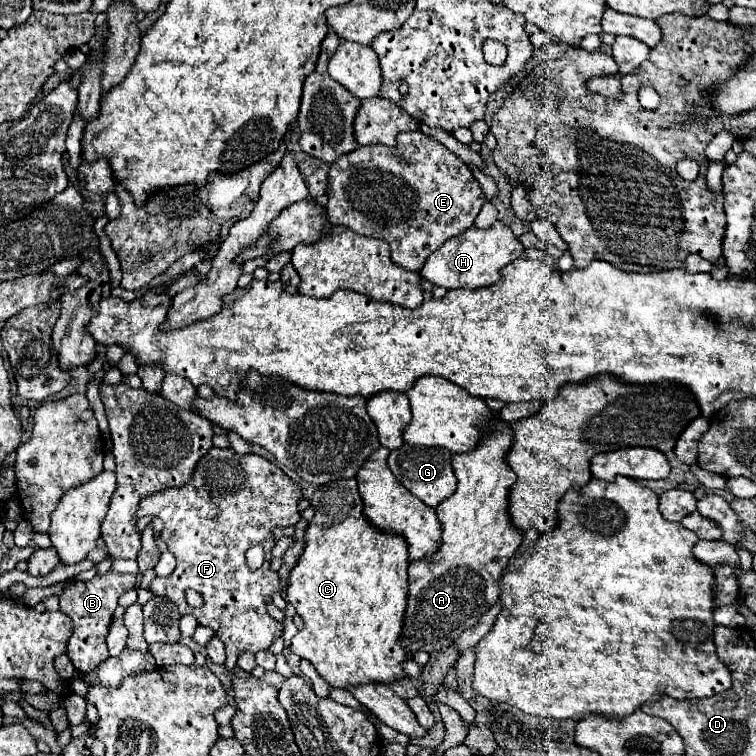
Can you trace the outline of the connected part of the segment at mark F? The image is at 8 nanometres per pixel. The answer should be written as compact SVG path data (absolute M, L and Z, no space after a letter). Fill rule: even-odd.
M212 446L204 458L196 464L196 470L186 486L180 488L168 488L160 490L156 494L150 494L148 498L142 498L136 518L142 516L158 516L164 522L164 528L160 532L160 538L168 544L168 550L176 556L178 566L174 572L166 578L154 578L150 584L150 590L154 594L166 594L180 610L180 614L192 614L200 626L208 626L216 632L216 636L226 646L226 668L236 668L236 658L244 652L256 654L258 650L268 650L272 642L282 636L284 624L274 620L268 614L268 602L272 600L274 592L280 592L280 582L276 572L270 570L272 560L272 528L274 526L294 526L300 520L298 514L298 502L302 498L302 488L292 478L288 478L276 464L270 460L258 456L258 454L238 454L232 448L216 448ZM250 546L262 546L266 552L264 564L258 570L250 570L246 564L246 550ZM194 588L204 596L204 606L194 610L186 602L186 590Z

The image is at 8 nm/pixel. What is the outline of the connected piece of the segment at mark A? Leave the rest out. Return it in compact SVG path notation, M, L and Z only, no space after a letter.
M496 420L496 430L492 434L486 434L478 448L456 454L452 460L454 474L458 478L458 488L452 496L448 496L440 506L436 508L436 514L444 526L444 540L442 546L430 554L428 558L412 560L408 568L408 606L404 614L404 626L400 634L400 646L414 654L418 650L426 650L428 654L442 650L444 646L452 644L462 632L476 626L480 616L488 612L498 602L500 588L498 580L508 564L508 560L516 554L516 550L522 544L522 530L514 528L508 518L508 490L516 482L516 474L508 468L504 462L504 456L512 444L512 430L510 424L504 420Z

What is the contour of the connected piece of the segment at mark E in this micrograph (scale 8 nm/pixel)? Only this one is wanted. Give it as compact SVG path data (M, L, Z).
M420 130L398 134L396 146L360 146L350 154L340 156L328 172L326 212L330 222L344 224L362 236L386 240L390 244L392 262L410 272L420 272L426 258L438 250L440 244L470 228L484 202L486 196L470 168L444 144L422 134Z

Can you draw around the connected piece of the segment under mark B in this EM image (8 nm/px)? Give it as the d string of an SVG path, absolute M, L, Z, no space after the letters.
M108 572L104 576L94 576L88 582L72 582L62 590L60 610L70 616L74 624L72 636L68 640L68 656L76 670L90 674L96 670L96 666L100 666L100 662L104 662L104 658L110 656L106 648L106 634L112 622L112 614L118 608L118 598L132 588L136 588L136 576Z

